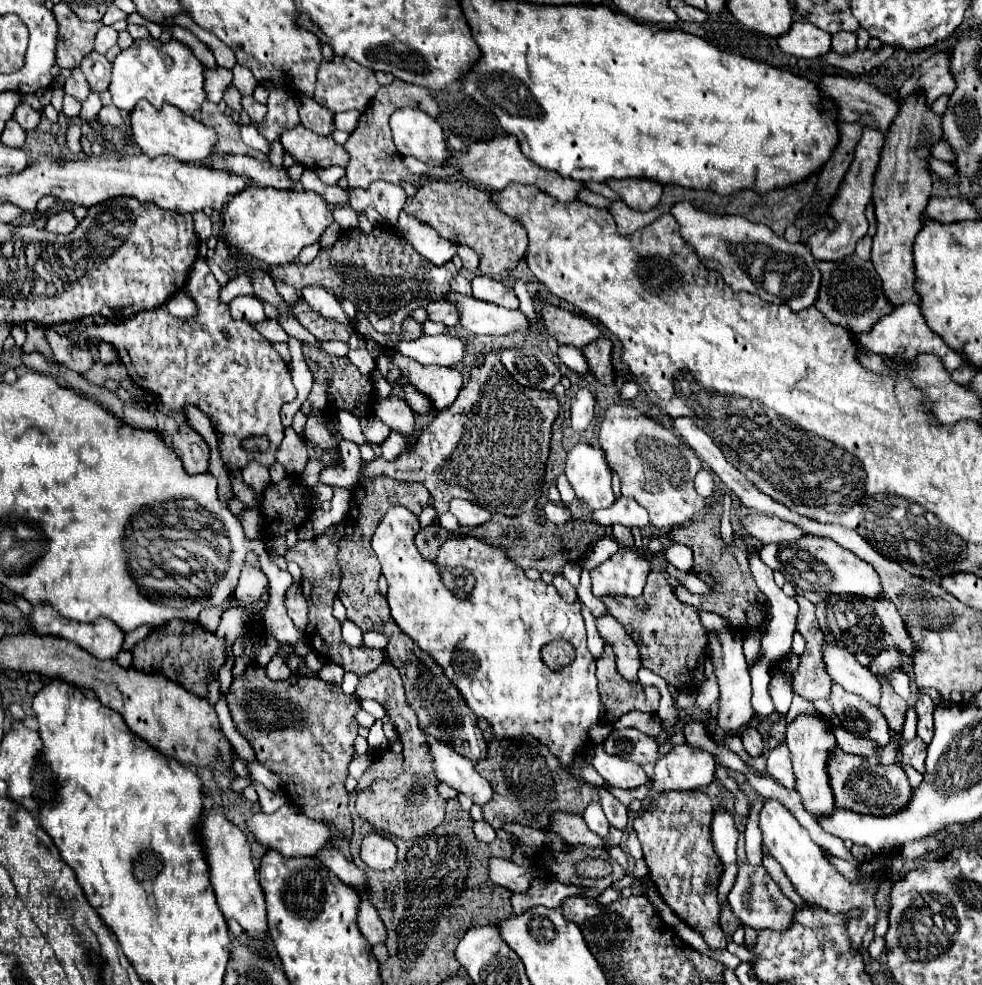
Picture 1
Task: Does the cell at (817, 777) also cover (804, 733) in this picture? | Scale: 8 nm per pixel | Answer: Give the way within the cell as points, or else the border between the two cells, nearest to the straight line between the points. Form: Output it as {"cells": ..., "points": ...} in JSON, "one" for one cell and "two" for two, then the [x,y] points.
{"cells":"one","points":[[808,755]]}

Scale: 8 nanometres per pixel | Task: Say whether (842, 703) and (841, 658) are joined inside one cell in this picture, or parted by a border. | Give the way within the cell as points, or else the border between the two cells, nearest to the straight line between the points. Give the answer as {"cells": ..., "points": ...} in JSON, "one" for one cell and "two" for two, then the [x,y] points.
{"cells":"two","points":[[834,683],[843,687],[844,691],[866,700],[869,704],[872,704],[872,707],[879,707]]}

